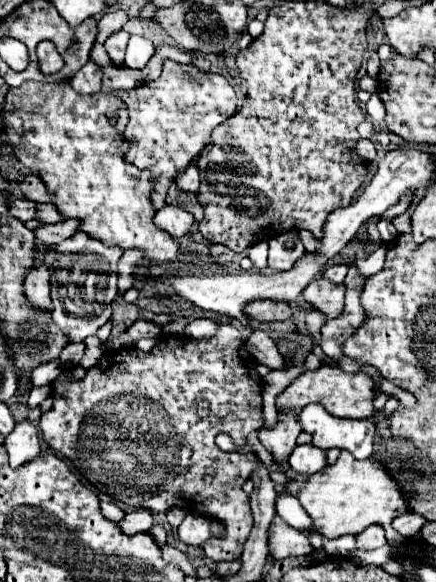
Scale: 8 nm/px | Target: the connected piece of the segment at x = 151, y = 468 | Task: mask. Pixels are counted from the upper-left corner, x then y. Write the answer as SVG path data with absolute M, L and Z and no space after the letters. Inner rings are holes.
M225 325L211 339L193 339L181 335L161 337L153 351L143 353L137 347L117 351L111 367L91 367L83 381L75 381L71 371L57 381L53 389L53 407L41 415L41 433L45 443L63 457L71 459L75 467L95 485L101 493L113 497L135 509L169 511L171 507L191 509L225 525L225 537L217 539L217 545L203 545L205 555L215 561L235 561L243 553L253 515L249 509L249 497L241 485L251 477L257 461L249 453L225 453L217 447L215 437L227 433L237 447L245 447L245 439L251 431L263 427L263 405L261 405L261 377L255 371L255 361L245 349L241 333ZM97 383L109 383L111 391L101 391Z

